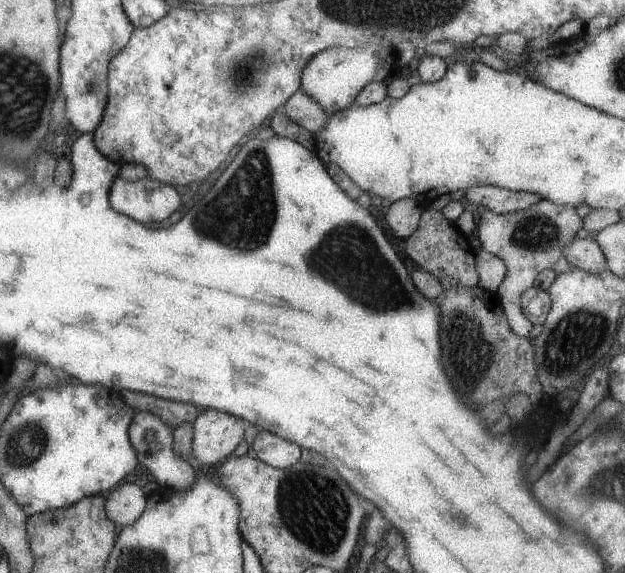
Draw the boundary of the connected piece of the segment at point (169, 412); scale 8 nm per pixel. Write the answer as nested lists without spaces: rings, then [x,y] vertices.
[[[121,392],[121,398],[125,404],[134,411],[150,412],[161,419],[170,430],[175,430],[180,424],[189,423],[198,415],[195,405],[189,403],[178,403],[175,401],[153,398],[145,394],[135,394],[135,392]]]

